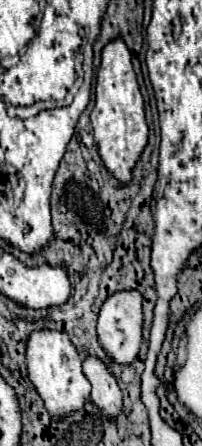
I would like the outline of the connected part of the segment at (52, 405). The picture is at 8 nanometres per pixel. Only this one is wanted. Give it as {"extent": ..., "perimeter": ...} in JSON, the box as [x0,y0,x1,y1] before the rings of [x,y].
{"extent":[26,332,90,418],"perimeter":[[[34,332],[26,348],[26,366],[28,380],[40,394],[44,408],[52,414],[52,418],[68,418],[88,400],[90,384],[82,374],[80,356],[64,332]]]}

